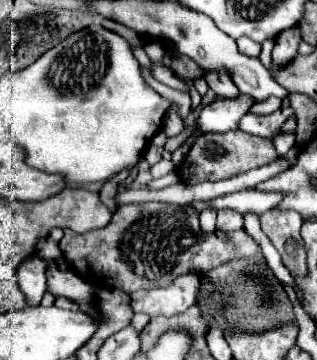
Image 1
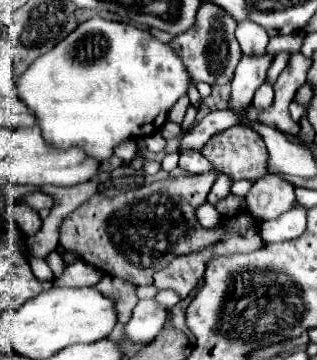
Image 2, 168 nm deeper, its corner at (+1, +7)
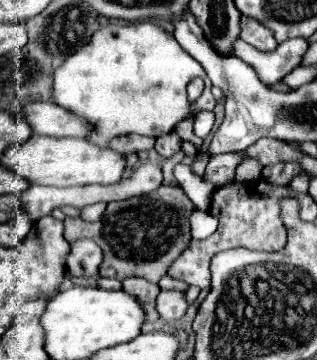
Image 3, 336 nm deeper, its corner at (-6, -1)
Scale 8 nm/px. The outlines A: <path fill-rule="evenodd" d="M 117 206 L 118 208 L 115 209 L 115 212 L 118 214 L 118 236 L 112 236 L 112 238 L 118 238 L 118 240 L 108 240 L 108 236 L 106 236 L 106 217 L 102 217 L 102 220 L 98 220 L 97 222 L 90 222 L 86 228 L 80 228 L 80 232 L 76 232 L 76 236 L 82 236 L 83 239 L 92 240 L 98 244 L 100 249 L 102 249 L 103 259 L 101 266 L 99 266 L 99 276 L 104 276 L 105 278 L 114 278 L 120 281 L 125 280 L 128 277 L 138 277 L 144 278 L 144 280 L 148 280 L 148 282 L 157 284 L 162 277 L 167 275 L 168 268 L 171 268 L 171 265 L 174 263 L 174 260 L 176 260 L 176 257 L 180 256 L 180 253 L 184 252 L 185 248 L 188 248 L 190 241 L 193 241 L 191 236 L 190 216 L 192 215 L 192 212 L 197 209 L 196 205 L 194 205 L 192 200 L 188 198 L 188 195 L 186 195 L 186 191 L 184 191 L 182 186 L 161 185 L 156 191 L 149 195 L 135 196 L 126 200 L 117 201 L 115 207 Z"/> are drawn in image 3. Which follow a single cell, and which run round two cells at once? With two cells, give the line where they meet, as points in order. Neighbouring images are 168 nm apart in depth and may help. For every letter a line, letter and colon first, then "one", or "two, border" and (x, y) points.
A: one

